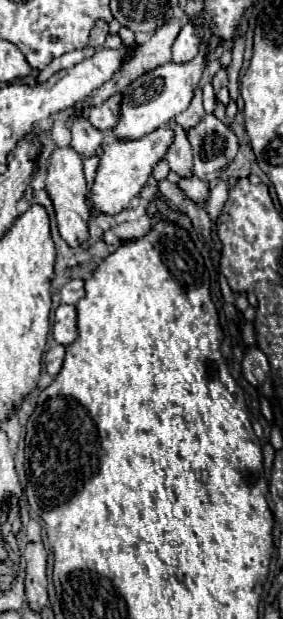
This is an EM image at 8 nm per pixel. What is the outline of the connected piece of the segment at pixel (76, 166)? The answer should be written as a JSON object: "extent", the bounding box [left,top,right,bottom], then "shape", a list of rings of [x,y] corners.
{"extent":[45,148,91,248],"shape":[[[57,148],[51,158],[49,158],[49,168],[47,168],[47,182],[45,190],[53,202],[55,216],[57,216],[57,230],[61,238],[77,248],[85,238],[87,238],[87,220],[91,216],[89,204],[87,204],[87,182],[83,176],[83,158],[71,148]]]}

